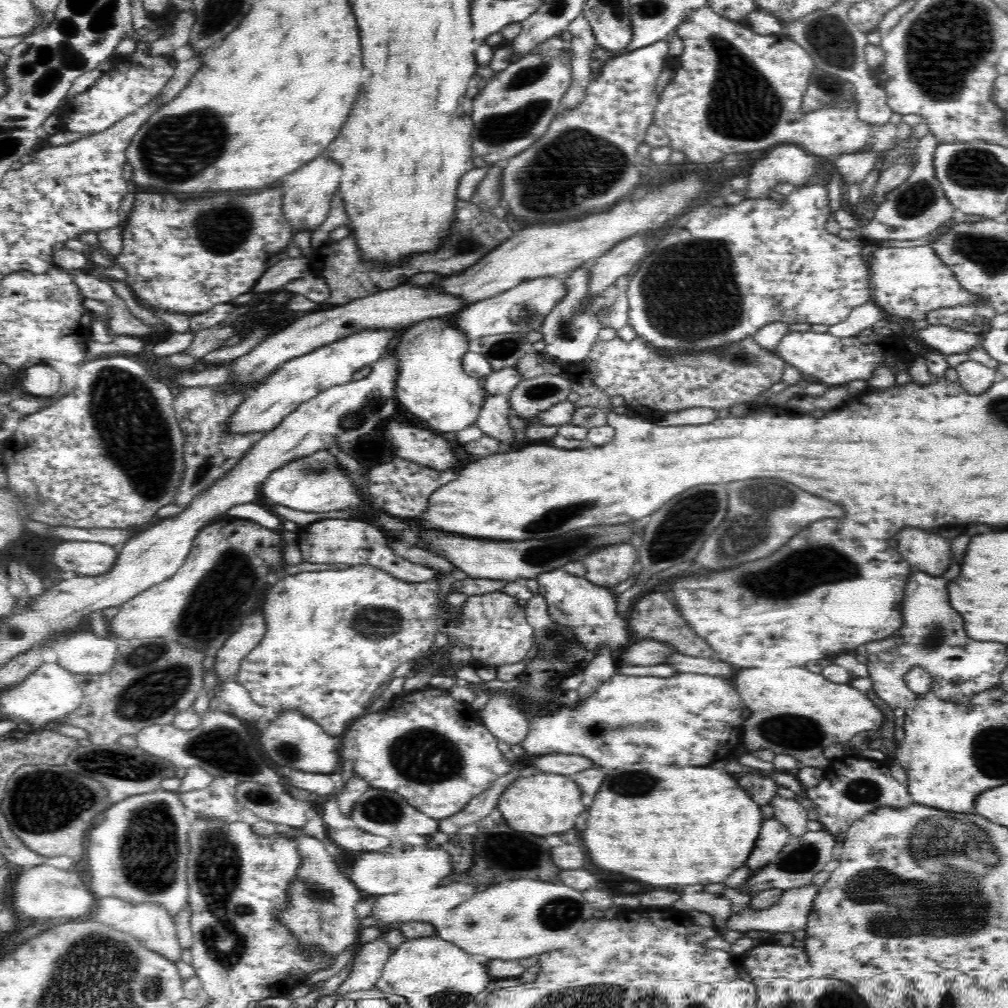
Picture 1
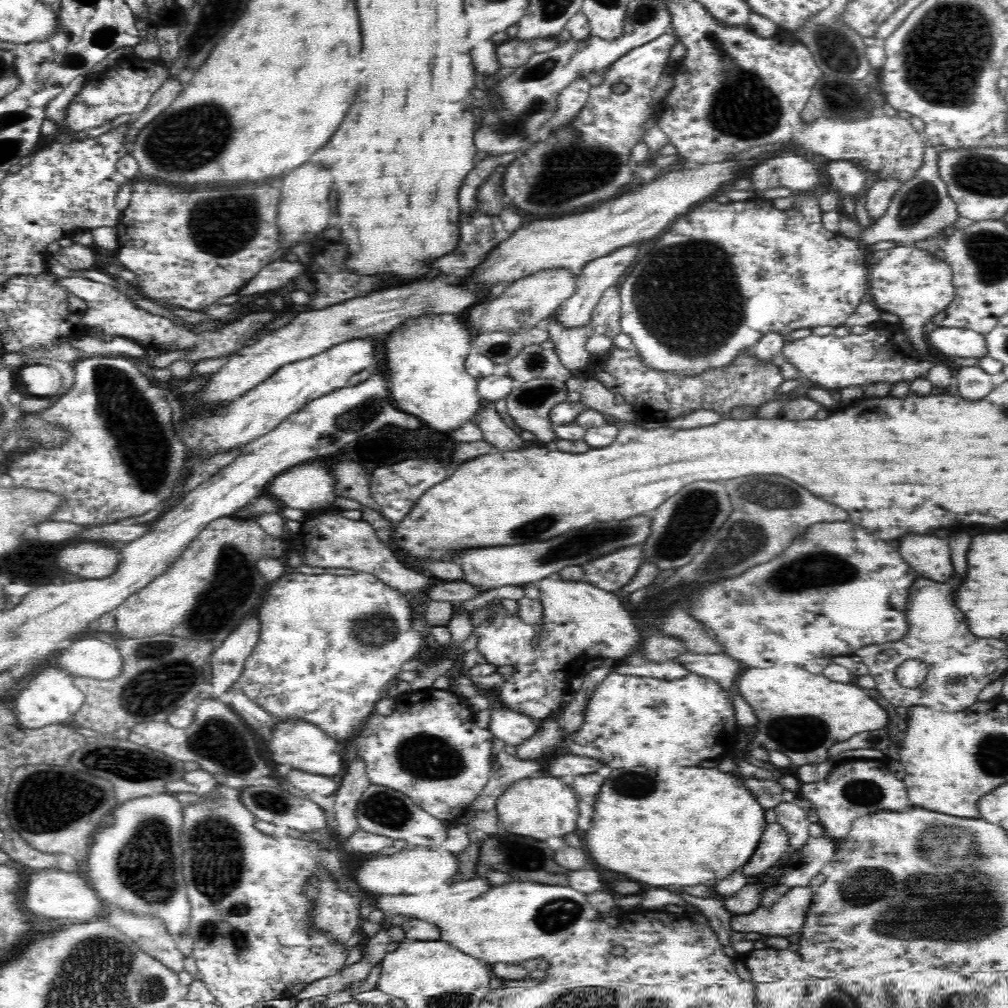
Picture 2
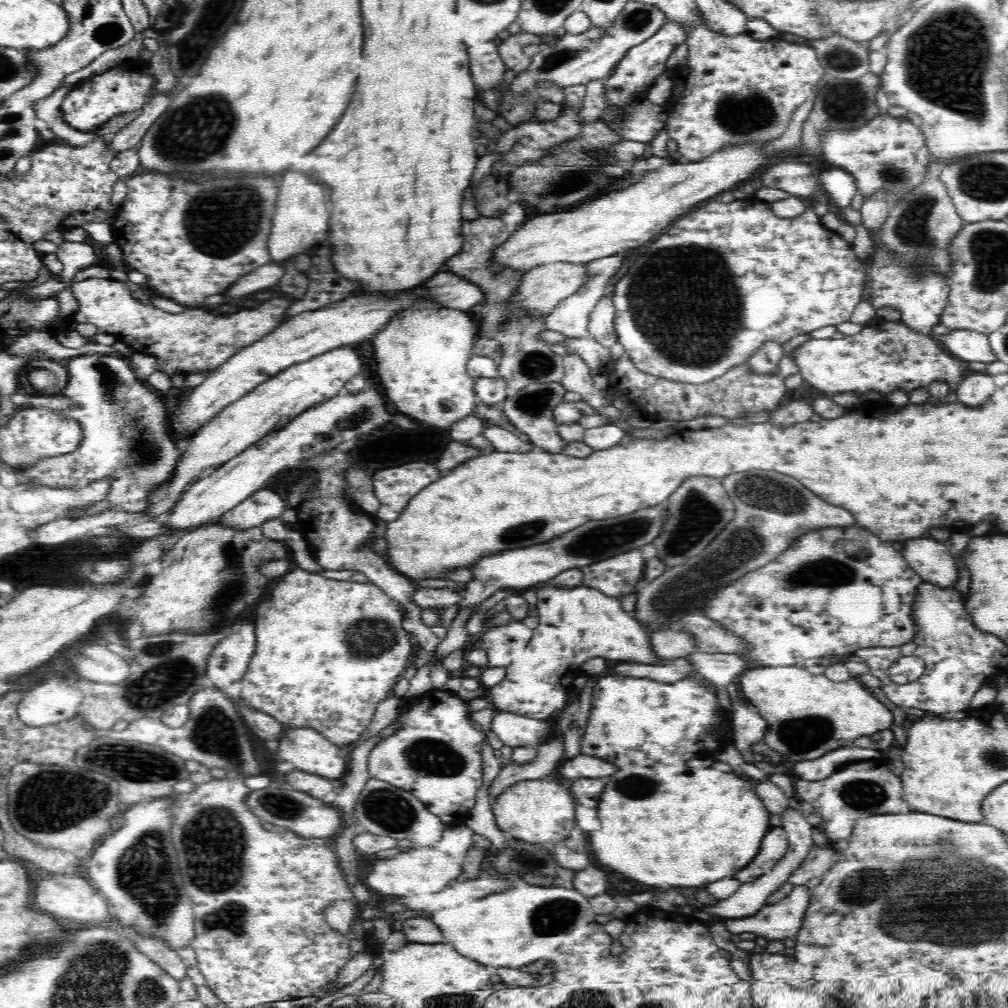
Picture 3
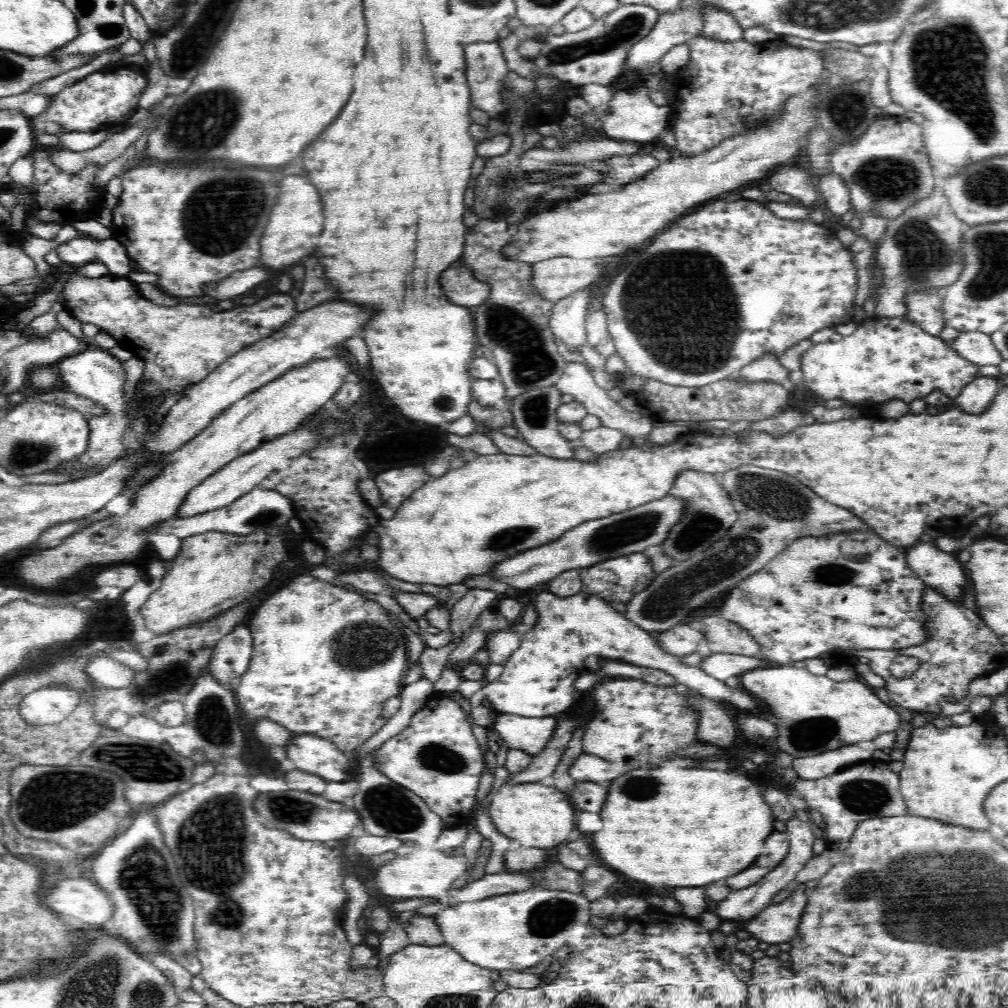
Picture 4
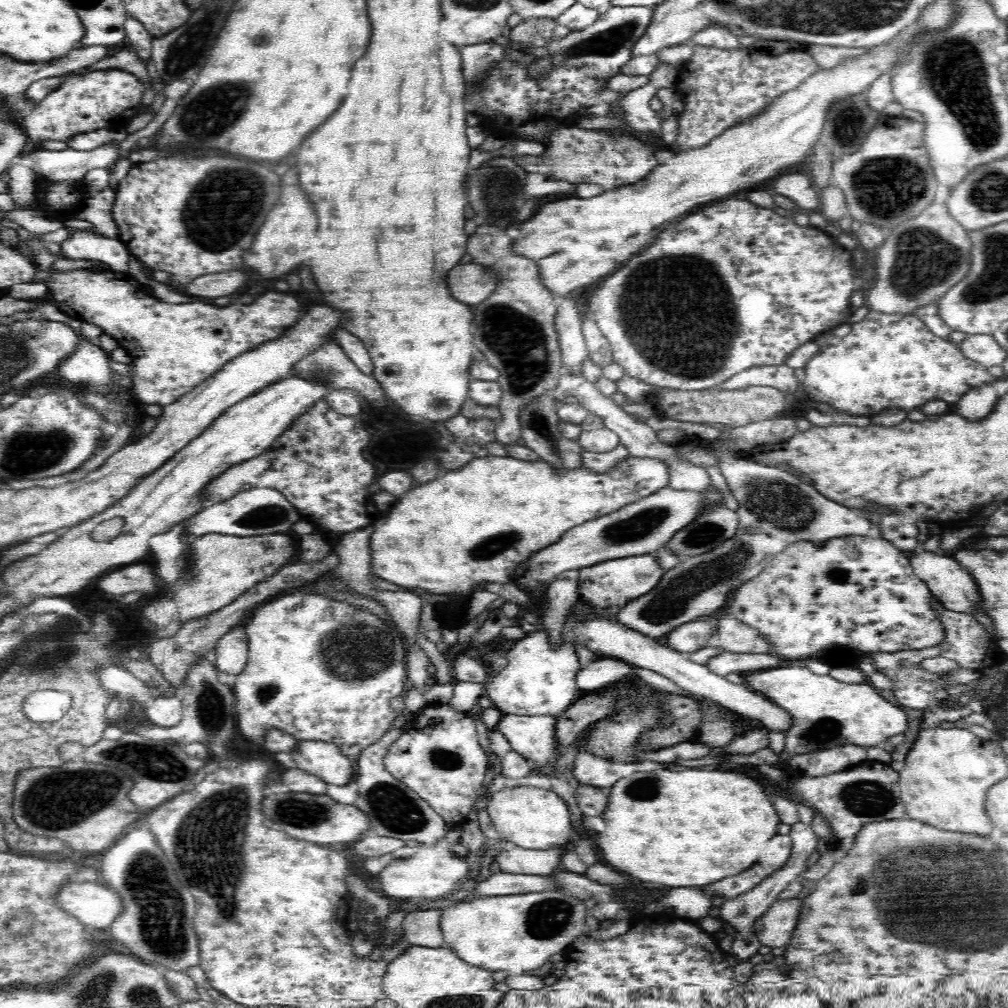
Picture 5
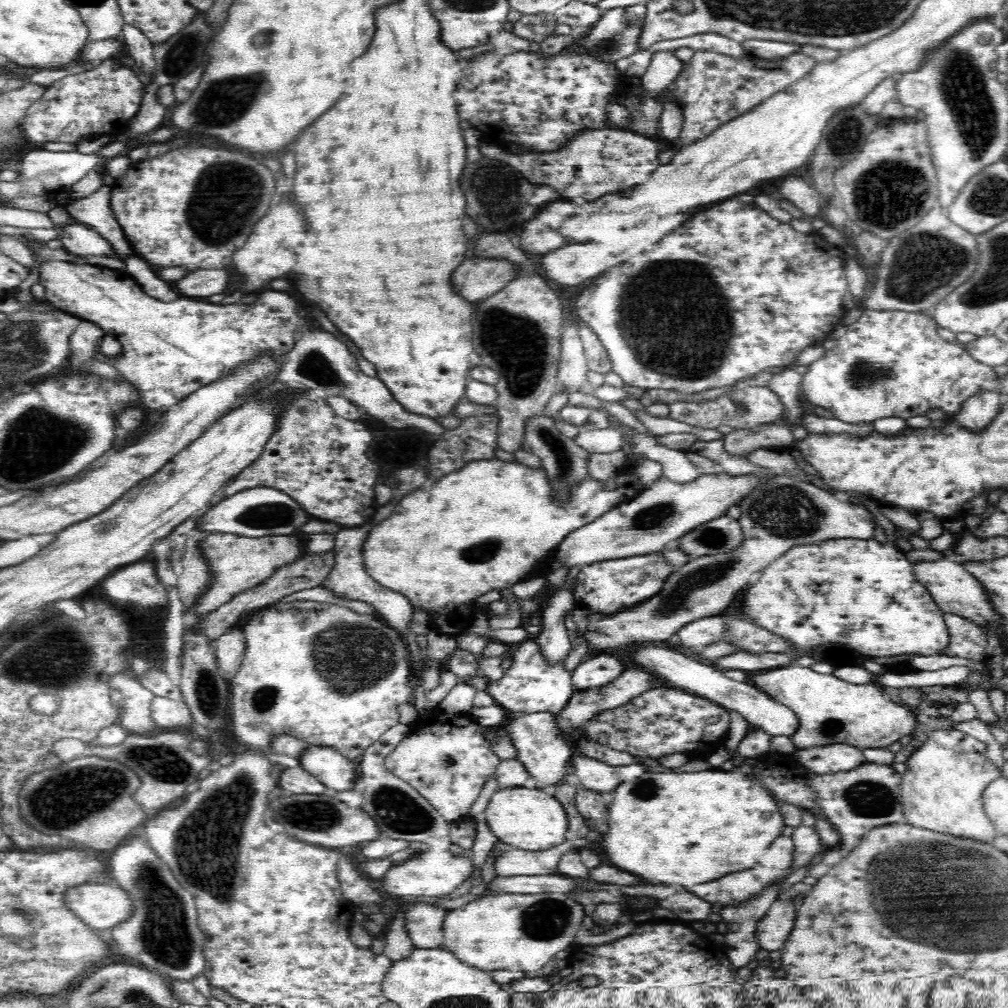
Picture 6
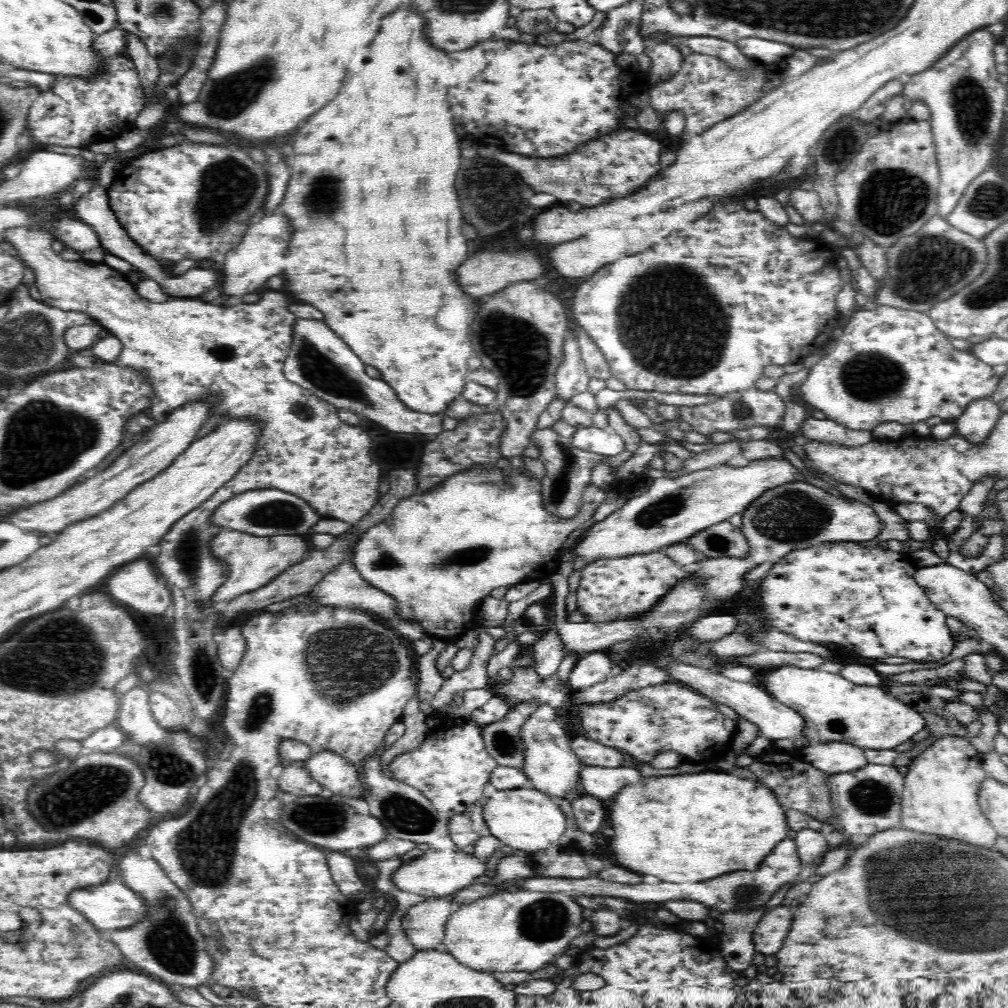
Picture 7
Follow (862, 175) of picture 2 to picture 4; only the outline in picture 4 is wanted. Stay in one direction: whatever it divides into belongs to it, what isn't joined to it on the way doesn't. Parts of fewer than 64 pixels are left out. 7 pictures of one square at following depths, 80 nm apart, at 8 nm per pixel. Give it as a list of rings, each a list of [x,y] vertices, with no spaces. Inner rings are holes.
[[[834,173],[822,175],[817,187],[825,198],[825,206],[822,208],[827,208],[832,214],[840,217],[851,209],[850,189],[846,187],[840,175]]]

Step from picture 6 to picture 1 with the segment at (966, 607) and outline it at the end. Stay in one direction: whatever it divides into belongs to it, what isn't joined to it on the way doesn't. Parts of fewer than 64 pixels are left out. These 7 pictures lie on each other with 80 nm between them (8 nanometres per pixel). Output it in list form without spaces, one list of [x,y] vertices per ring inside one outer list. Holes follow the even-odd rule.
[[[904,528],[896,534],[896,544],[900,554],[910,564],[913,571],[928,572],[940,576],[948,570],[952,552],[948,540],[928,534],[920,528]]]

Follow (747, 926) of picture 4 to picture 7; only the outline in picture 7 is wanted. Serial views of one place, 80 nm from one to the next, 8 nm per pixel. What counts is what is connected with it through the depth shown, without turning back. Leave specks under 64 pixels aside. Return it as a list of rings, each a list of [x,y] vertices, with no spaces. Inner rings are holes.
[[[776,906],[763,914],[752,934],[757,952],[765,956],[775,955],[782,948],[792,921],[793,912],[788,906]]]

